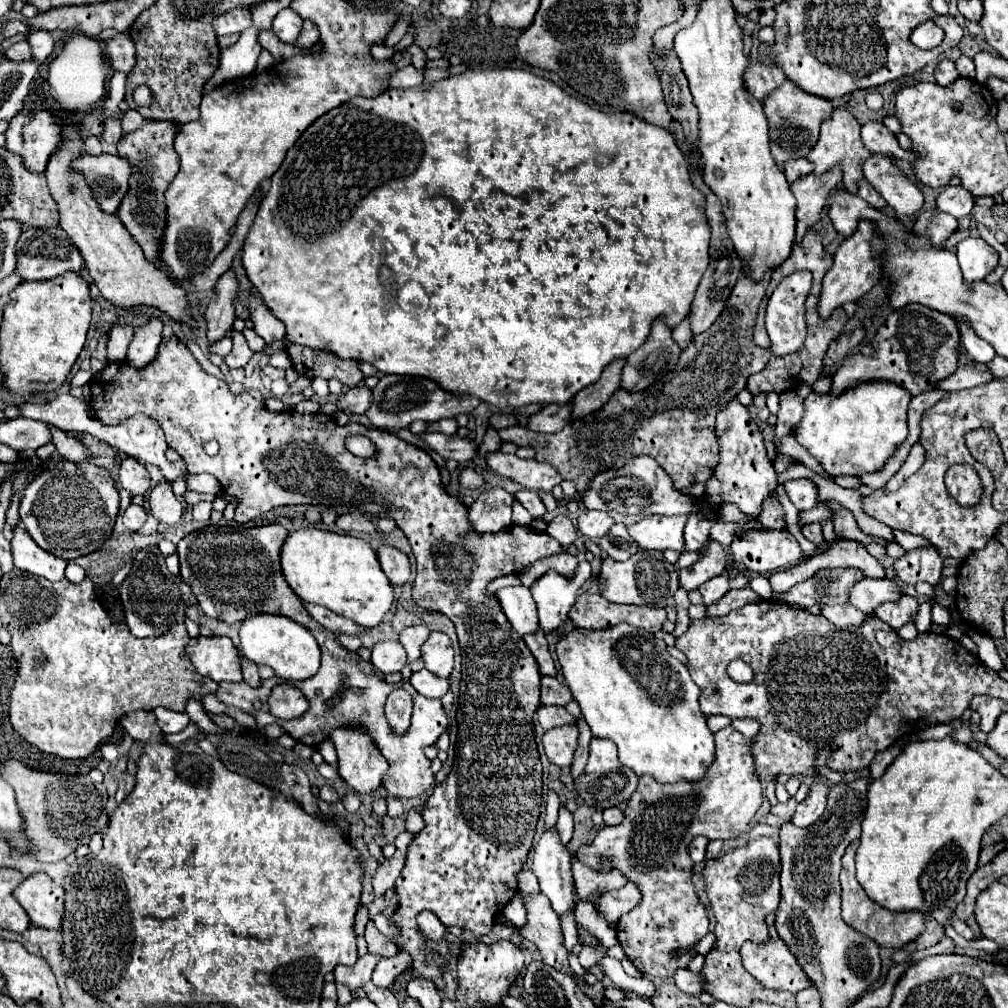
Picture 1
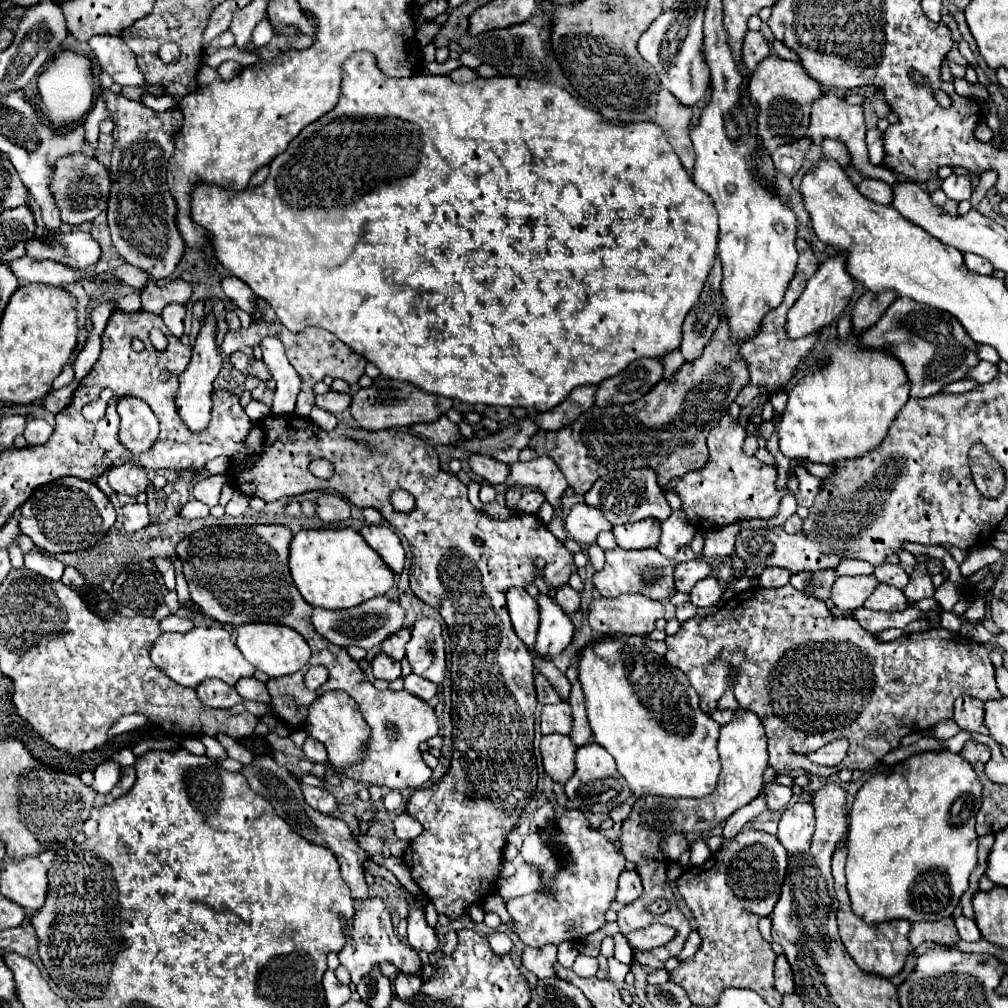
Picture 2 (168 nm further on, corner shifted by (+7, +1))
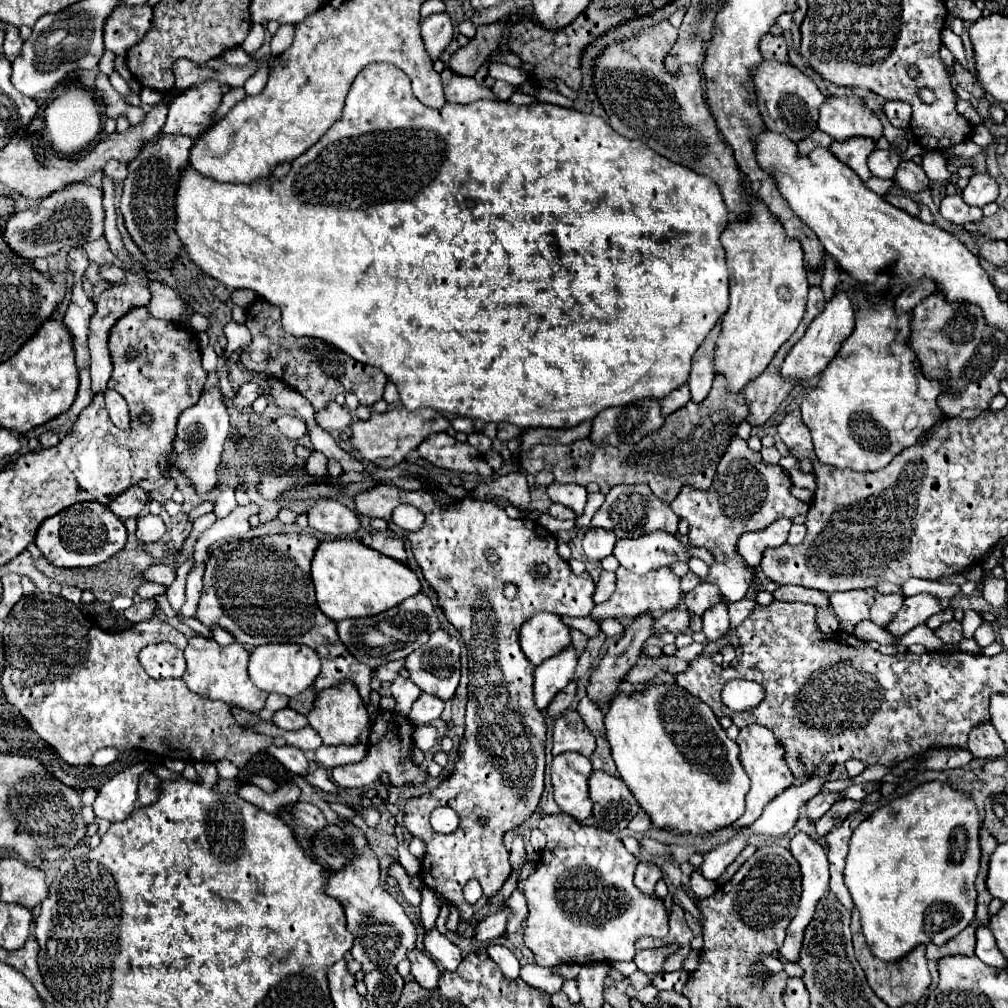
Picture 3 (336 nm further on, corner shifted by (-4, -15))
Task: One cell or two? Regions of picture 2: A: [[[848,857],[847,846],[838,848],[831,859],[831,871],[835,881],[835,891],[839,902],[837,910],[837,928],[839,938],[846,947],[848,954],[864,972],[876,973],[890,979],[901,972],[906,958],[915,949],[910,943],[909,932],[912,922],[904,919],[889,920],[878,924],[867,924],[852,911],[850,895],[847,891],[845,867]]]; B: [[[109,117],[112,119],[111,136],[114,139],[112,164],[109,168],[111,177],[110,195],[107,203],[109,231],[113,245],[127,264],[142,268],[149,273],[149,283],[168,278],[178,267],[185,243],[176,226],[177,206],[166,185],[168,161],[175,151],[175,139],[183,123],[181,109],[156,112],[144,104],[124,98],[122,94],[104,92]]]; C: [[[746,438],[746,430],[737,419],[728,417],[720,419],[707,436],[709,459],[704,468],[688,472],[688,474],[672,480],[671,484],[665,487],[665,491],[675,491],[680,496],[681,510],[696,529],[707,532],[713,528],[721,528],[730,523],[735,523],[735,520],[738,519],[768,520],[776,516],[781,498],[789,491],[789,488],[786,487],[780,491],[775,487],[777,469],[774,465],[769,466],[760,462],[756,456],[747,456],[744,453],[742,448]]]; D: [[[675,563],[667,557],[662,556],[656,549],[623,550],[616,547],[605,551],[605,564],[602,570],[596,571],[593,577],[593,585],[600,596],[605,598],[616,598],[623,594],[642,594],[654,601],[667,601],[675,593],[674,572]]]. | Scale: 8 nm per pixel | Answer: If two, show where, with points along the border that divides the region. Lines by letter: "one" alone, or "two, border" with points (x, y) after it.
A: one
B: one
C: one
D: one

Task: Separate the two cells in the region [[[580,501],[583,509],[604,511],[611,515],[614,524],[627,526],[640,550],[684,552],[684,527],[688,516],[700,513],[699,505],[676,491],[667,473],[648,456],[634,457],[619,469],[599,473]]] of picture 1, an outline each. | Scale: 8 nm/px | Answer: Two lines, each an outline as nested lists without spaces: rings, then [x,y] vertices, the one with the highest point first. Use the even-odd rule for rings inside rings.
[[[638,456],[627,461],[619,469],[608,469],[601,472],[591,481],[590,489],[580,499],[583,509],[598,510],[609,513],[614,524],[627,527],[642,521],[650,515],[675,516],[700,513],[699,505],[690,501],[689,496],[673,488],[667,473],[660,468],[659,463],[648,456]]]
[[[650,515],[627,527],[640,550],[674,550],[684,552],[684,527],[688,516]]]

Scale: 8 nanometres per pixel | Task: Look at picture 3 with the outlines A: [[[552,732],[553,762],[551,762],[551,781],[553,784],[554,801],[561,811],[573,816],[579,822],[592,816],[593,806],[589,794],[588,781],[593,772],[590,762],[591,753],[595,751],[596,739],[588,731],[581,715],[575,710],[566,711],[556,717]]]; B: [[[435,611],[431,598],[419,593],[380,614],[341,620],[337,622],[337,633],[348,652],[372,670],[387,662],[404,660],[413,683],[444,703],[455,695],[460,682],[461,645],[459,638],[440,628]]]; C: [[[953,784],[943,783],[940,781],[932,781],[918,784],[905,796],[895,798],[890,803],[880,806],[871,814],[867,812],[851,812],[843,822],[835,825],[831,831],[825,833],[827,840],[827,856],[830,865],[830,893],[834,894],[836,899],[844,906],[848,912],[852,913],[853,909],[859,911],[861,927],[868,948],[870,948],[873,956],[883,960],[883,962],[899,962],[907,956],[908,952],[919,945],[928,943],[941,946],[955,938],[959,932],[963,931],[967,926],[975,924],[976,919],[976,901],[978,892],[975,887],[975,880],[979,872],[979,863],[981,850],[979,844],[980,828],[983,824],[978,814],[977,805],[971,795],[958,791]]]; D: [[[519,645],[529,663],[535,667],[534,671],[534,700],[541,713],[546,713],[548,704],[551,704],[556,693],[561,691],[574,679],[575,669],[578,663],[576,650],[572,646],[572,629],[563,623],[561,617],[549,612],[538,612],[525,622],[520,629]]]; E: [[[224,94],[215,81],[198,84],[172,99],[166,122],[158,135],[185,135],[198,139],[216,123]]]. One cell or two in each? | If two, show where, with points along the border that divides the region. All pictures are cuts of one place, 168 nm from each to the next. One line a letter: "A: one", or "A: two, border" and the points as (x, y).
A: two, border (554, 756), (562, 751), (577, 751), (589, 757)
B: two, border (440, 629), (437, 629), (425, 642), (416, 647), (403, 659)
C: two, border (870, 814), (850, 833), (842, 869), (843, 884), (848, 889), (854, 908)
D: two, border (571, 645), (543, 660), (535, 667)
E: one

